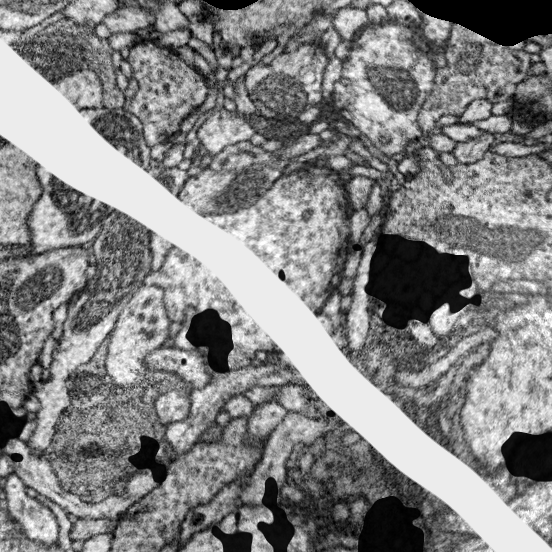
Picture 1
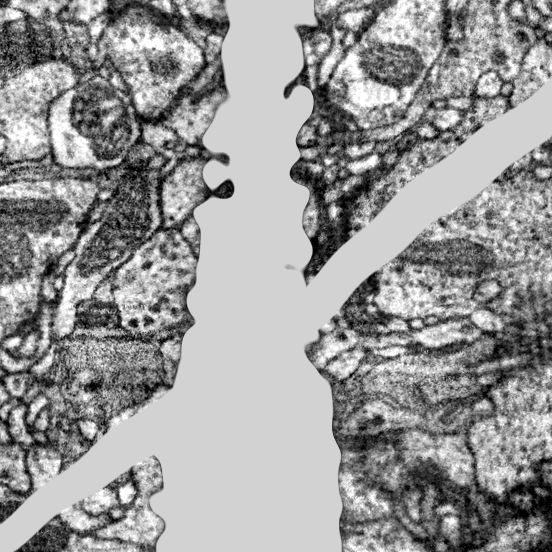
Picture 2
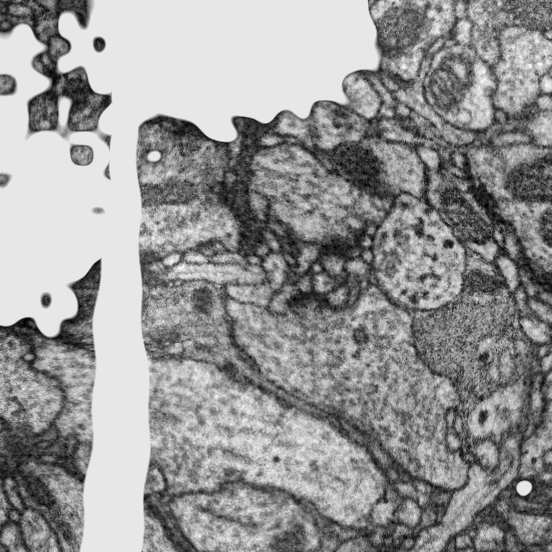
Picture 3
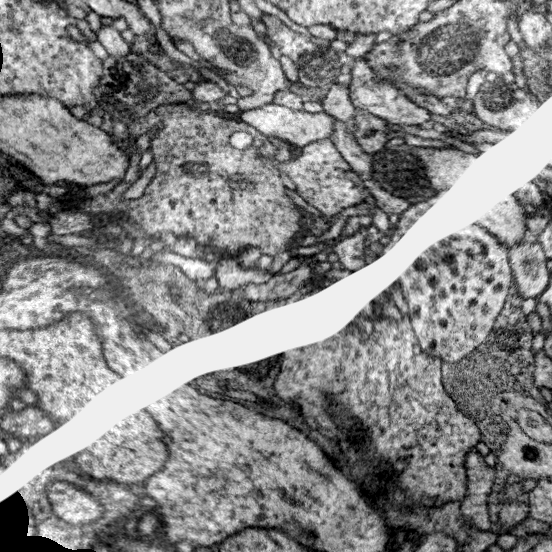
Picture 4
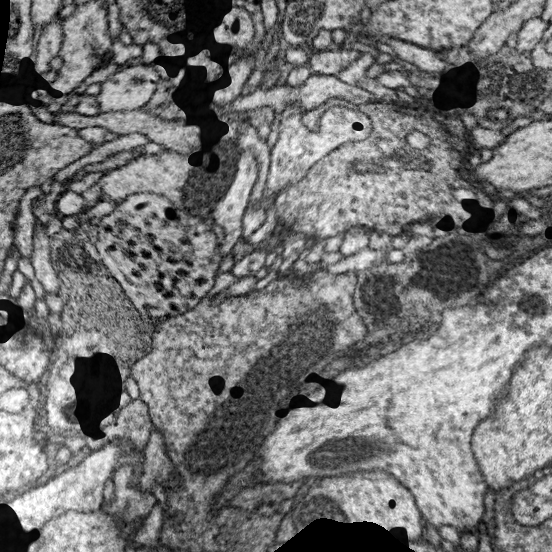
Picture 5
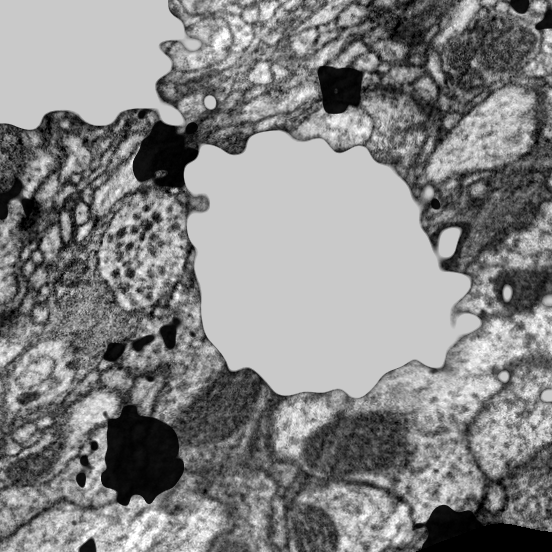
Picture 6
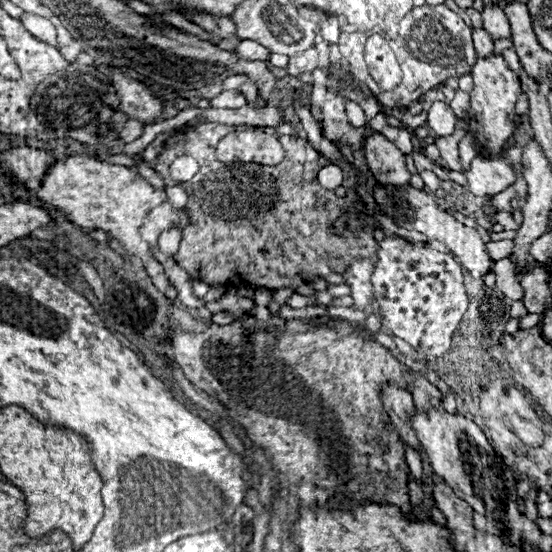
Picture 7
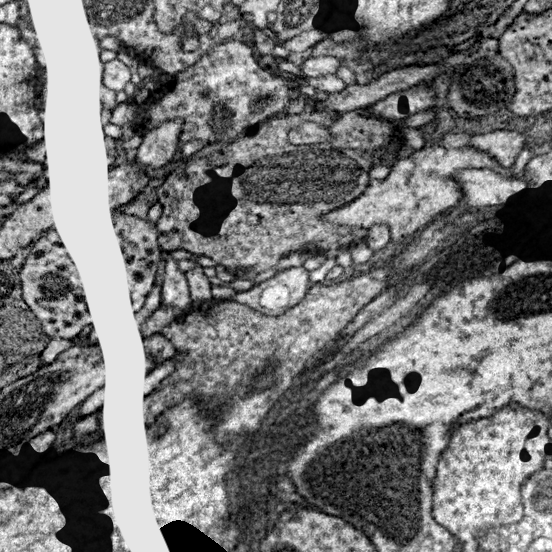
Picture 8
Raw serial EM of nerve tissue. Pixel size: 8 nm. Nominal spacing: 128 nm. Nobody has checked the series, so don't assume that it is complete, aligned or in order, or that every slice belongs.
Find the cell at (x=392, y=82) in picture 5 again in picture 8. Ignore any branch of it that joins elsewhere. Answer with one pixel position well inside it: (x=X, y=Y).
(x=330, y=85)

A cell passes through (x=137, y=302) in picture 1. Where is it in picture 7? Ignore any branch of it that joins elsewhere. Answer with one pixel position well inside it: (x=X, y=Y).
(x=420, y=292)

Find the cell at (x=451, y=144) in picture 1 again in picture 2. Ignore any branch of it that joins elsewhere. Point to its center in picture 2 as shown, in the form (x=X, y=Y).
(x=427, y=131)

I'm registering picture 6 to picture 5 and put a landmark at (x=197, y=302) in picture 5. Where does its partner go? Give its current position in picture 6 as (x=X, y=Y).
(x=183, y=277)

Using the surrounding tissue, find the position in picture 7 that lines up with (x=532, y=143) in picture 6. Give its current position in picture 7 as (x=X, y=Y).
(x=29, y=200)

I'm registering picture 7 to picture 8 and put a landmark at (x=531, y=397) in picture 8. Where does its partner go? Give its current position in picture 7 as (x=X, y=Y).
(x=1, y=404)

